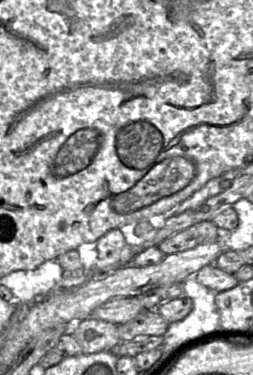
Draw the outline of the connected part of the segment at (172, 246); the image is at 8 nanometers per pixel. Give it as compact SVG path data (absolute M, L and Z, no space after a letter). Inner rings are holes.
M211 220L202 221L175 233L157 247L166 255L182 252L201 244L216 242L218 231L219 228Z

